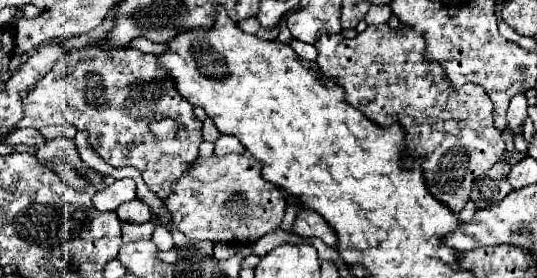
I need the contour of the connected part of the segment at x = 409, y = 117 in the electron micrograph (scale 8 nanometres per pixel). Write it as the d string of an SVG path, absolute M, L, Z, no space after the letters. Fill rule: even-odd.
M388 22L378 26L368 26L362 34L352 40L342 38L340 34L322 36L316 40L318 66L320 74L336 78L338 84L346 90L348 102L366 114L370 120L388 126L388 122L400 122L408 134L408 142L418 142L418 154L424 158L424 176L428 190L450 210L460 212L470 198L470 188L474 178L486 174L502 156L504 140L502 132L494 126L494 106L486 90L478 84L466 84L460 90L452 90L450 80L442 64L430 62L424 58L424 34L414 26L398 24L392 28Z

